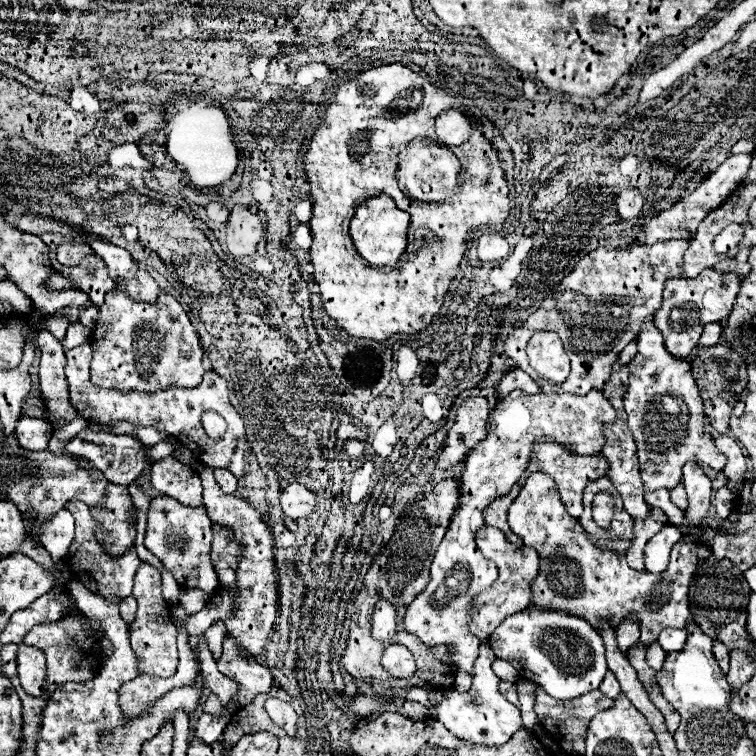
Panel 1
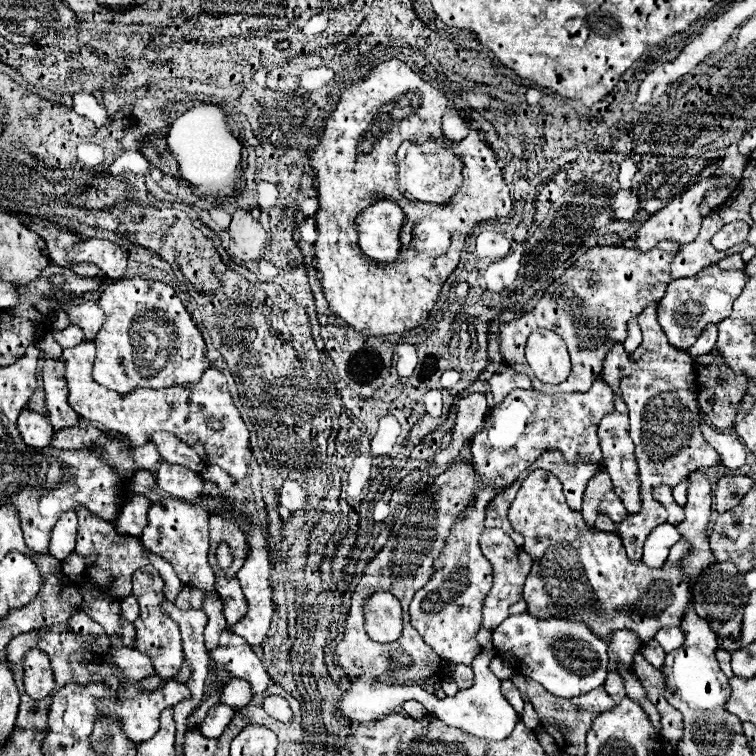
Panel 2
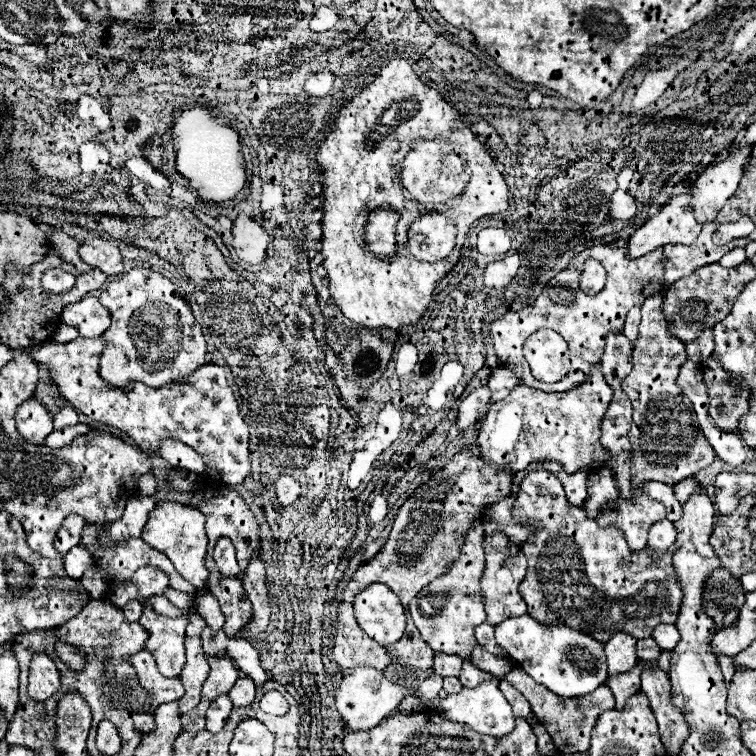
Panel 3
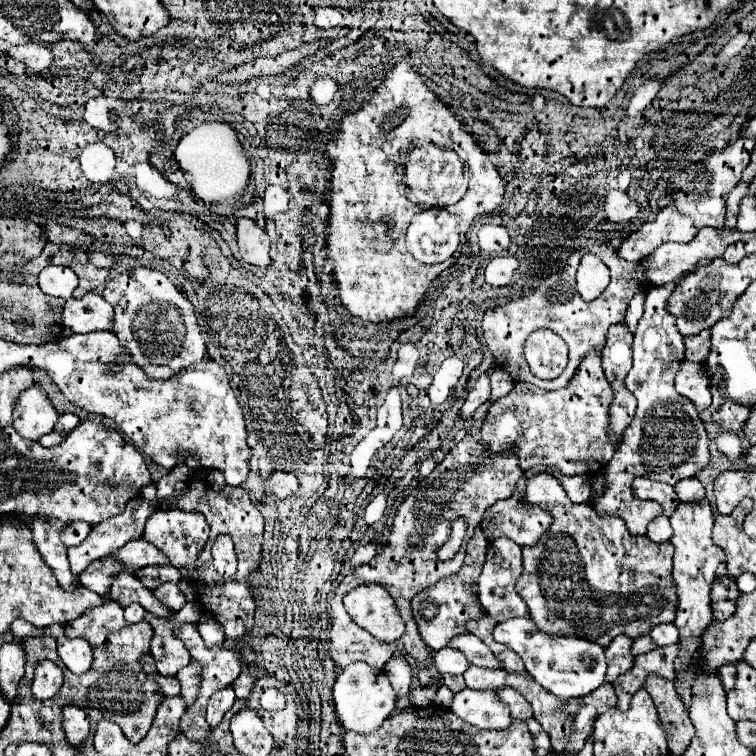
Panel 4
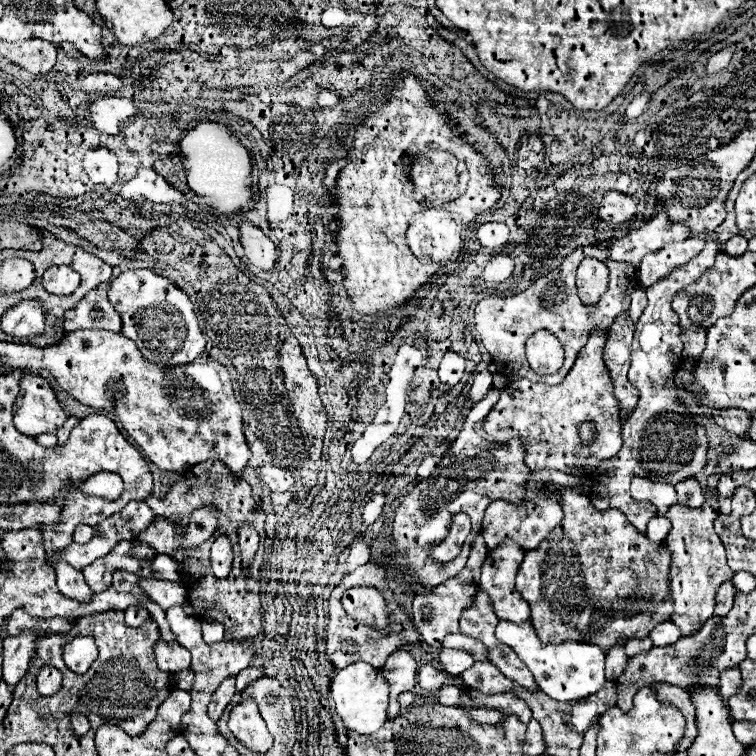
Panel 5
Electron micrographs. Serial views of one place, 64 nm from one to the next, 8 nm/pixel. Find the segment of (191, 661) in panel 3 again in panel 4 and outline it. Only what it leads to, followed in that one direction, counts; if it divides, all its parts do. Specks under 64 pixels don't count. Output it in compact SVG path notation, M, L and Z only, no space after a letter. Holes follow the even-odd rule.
M188 664L184 670L180 670L176 674L178 682L180 682L180 688L182 688L182 694L184 694L184 700L186 704L192 704L196 700L196 692L198 692L198 680L200 680L200 666L196 664Z

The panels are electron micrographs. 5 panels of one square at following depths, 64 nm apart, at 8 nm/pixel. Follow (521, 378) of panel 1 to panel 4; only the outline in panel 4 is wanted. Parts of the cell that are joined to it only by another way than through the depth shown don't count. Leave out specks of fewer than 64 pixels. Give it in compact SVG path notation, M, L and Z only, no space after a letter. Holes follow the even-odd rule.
M496 368L490 374L490 384L492 384L492 400L496 400L496 398L504 398L504 394L508 394L508 390L512 390L514 380L510 378L510 374L506 370Z

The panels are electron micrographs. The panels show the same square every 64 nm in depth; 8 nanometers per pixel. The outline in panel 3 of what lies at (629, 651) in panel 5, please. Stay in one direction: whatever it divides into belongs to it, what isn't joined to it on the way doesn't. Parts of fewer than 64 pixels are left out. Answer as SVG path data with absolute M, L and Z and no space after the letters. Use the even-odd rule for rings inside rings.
M652 638L638 640L638 644L636 644L636 656L640 660L656 660L658 654L660 654L660 646L656 646L656 642Z

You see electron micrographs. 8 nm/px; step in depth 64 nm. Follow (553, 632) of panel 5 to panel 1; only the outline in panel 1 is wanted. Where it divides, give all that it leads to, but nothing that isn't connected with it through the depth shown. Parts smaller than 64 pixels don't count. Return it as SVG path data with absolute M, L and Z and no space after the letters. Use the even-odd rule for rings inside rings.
M534 472L522 486L518 498L508 510L508 524L524 540L524 546L534 548L540 556L538 574L530 584L532 606L554 608L550 604L568 604L562 612L586 620L596 630L606 624L616 628L630 612L634 612L640 618L642 644L646 646L658 638L660 630L686 626L686 618L690 618L688 586L696 570L696 562L710 556L710 538L716 534L716 530L706 530L704 526L704 534L688 534L688 538L698 538L698 544L686 540L674 544L672 560L664 572L638 572L614 550L594 546L580 520L566 514L556 482L542 472ZM614 608L618 608L622 616L618 616Z

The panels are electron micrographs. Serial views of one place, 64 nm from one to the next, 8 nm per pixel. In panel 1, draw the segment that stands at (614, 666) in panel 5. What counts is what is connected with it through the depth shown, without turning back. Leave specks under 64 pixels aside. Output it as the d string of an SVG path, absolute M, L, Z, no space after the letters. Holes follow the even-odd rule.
M630 614L618 628L616 628L616 642L618 648L628 654L630 646L640 642L640 630L638 630L638 618L634 614Z

